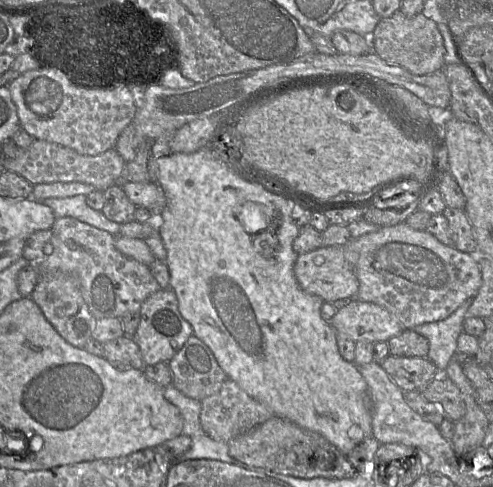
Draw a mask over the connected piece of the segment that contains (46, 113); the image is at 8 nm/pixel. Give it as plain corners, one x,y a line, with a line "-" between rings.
29,70
9,85
19,125
34,139
70,148
81,155
96,156
114,148
122,132
134,119
137,107
129,85
85,89
73,85
65,70

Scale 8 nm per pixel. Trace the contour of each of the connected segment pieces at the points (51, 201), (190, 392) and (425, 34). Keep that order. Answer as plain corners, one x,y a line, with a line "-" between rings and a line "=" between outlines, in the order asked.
76,195
68,198
47,198
36,202
49,207
56,218
75,218
80,222
106,231
115,237
119,236
121,225
108,220
101,211
90,208
86,204
85,195
=
193,335
167,363
172,374
171,385
183,395
200,402
216,394
228,379
209,347
=
397,11
388,18
380,19
370,36
371,51
385,62
404,68
413,75
430,75
444,67
445,45
437,23
422,13
406,17

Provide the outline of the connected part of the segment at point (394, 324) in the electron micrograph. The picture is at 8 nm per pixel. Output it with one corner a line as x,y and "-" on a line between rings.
351,299
340,308
332,317
330,325
337,335
348,337
354,342
387,342
406,330
384,307
357,299

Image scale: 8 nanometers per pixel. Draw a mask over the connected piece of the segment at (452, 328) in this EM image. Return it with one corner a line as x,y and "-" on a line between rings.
470,298
464,302
444,320
424,323
411,329
428,340
427,359
437,367
440,373
444,373
451,359
456,356
457,340
463,332
465,314
473,299

